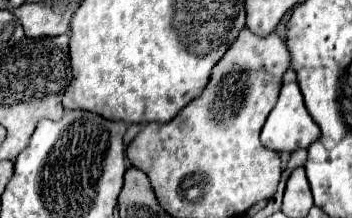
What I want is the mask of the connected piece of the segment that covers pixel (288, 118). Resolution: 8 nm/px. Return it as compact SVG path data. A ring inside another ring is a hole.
M283 85L277 105L263 125L261 143L273 151L293 153L295 149L307 149L319 135L321 131L305 109L299 85Z

